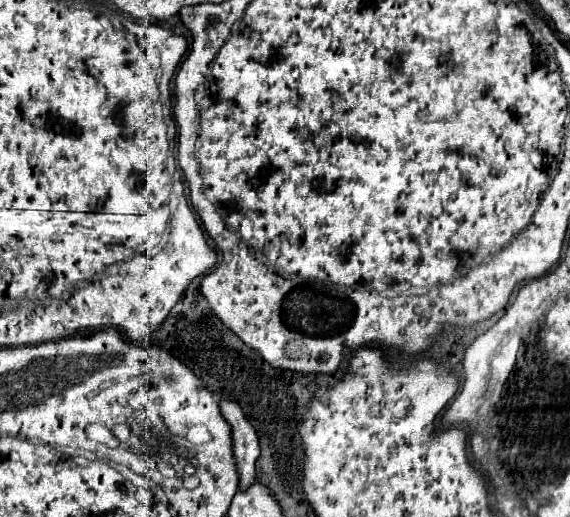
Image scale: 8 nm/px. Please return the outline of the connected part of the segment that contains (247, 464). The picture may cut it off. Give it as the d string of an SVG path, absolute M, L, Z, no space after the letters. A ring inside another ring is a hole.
M223 398L219 400L219 408L223 418L233 428L233 454L239 470L239 488L247 488L255 480L255 460L259 456L257 434L249 420L243 416L243 410L237 406L237 402Z

